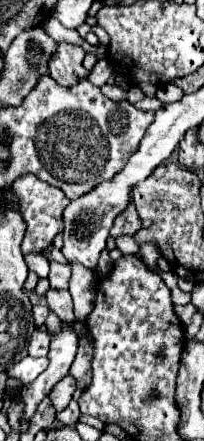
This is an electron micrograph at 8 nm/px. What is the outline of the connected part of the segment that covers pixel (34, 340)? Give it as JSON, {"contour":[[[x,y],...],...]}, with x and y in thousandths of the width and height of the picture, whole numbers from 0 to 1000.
{"contour":[[[172,753],[152,762],[152,776],[142,776],[142,807],[162,812],[191,812],[191,807],[230,807],[230,794],[240,794],[240,757],[230,753]]]}

